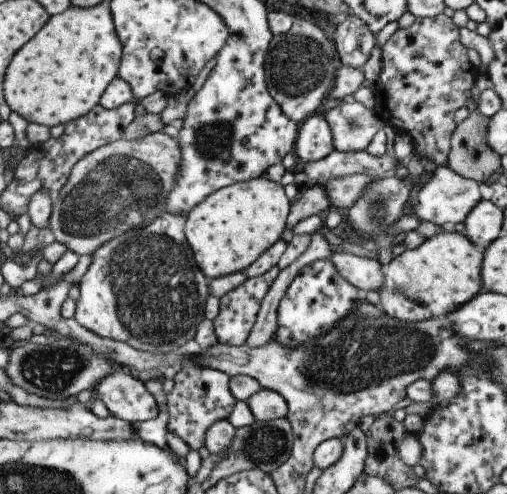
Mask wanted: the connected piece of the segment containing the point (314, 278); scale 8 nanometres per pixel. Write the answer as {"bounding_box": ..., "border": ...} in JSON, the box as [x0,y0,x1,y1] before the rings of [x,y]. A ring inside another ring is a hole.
{"bounding_box":[271,257,363,346],"border":[[[329,257],[312,261],[291,280],[283,293],[276,309],[276,328],[271,341],[278,342],[282,346],[295,346],[311,341],[312,338],[318,338],[326,334],[332,326],[339,323],[344,316],[356,307],[358,299],[363,297],[354,285],[351,285],[336,269]]]}

